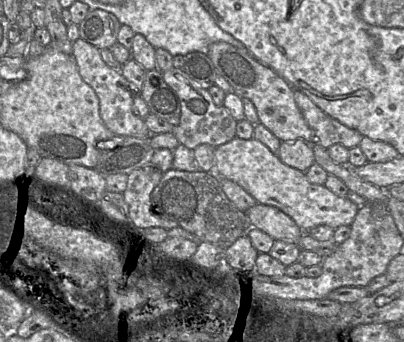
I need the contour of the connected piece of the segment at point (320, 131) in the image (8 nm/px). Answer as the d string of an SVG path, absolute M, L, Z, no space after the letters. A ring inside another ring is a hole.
M294 90L294 99L312 131L312 143L328 149L341 144L347 149L358 146L362 135L324 113L312 100L299 90Z

